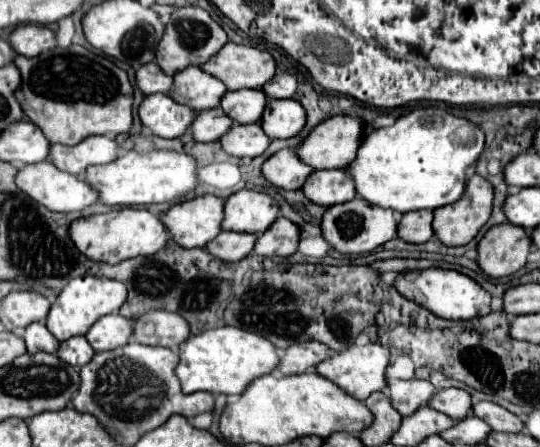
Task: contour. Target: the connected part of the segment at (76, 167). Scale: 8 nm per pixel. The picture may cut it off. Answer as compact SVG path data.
M89 136L77 146L53 144L51 162L69 174L81 176L89 166L109 164L119 156L119 144L109 136Z

